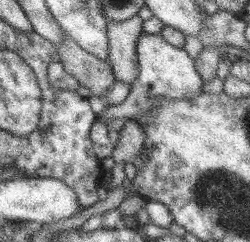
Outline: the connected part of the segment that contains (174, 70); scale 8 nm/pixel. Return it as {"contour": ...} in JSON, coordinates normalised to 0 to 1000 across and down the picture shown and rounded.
{"contour":[[[568,136],[540,190],[552,293],[544,331],[532,331],[508,397],[476,434],[412,442],[388,492],[404,504],[452,492],[540,496],[548,479],[576,479],[600,446],[616,446],[620,421],[756,413],[820,368],[776,256],[732,202],[684,194],[684,182],[668,182],[636,145]]]}

